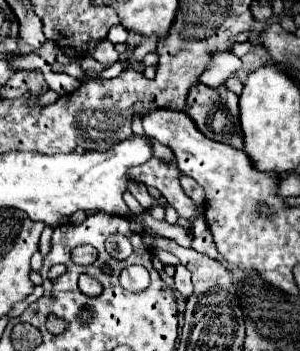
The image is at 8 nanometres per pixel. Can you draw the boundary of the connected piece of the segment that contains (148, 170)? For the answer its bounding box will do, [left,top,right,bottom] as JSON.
[130,156,194,218]

